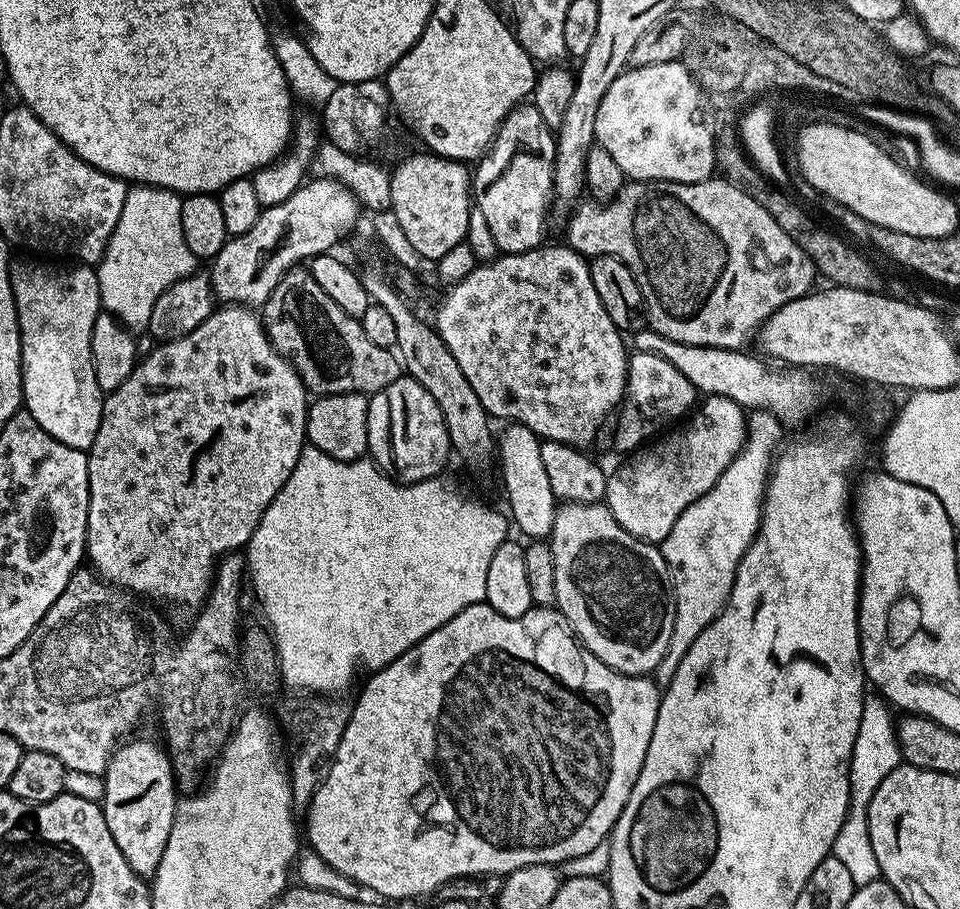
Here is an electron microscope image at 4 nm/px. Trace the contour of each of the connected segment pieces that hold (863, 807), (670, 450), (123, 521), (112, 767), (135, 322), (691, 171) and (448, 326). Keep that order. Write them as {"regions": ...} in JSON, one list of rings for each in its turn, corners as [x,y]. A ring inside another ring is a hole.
{"regions":[[[[868,694],[862,706],[862,722],[858,726],[858,738],[854,738],[854,750],[848,763],[848,813],[842,822],[842,830],[838,830],[838,838],[834,838],[831,855],[838,858],[854,878],[857,886],[869,884],[881,879],[878,857],[874,855],[874,846],[870,846],[870,826],[868,811],[870,798],[874,798],[874,790],[882,786],[882,778],[899,768],[902,763],[900,740],[896,736],[897,721],[892,720],[893,709],[887,700],[879,694]]],[[[709,396],[695,409],[694,414],[687,417],[683,428],[684,432],[669,431],[655,442],[631,453],[625,459],[628,460],[625,464],[618,465],[614,470],[611,469],[608,485],[605,488],[603,503],[607,504],[610,514],[618,518],[618,526],[634,534],[634,538],[657,546],[663,545],[666,534],[670,534],[682,510],[686,510],[686,506],[690,506],[698,498],[702,498],[702,494],[709,492],[714,482],[722,478],[726,466],[734,462],[734,458],[742,450],[744,440],[748,436],[748,416],[745,409],[730,398]]],[[[220,306],[213,311],[210,318],[206,318],[206,322],[202,322],[202,326],[198,326],[198,330],[190,330],[190,334],[186,334],[177,340],[166,340],[155,345],[156,349],[149,354],[148,357],[141,359],[137,363],[133,372],[117,389],[107,393],[104,396],[104,409],[101,412],[101,425],[98,426],[97,436],[94,438],[92,447],[87,450],[88,453],[88,489],[90,490],[90,498],[88,499],[88,543],[86,545],[86,560],[91,567],[98,567],[100,571],[112,580],[119,580],[120,583],[128,584],[128,587],[139,588],[143,593],[150,592],[162,598],[170,598],[171,601],[182,600],[185,603],[193,604],[196,608],[200,608],[204,601],[208,599],[208,593],[214,584],[214,577],[218,562],[221,558],[235,553],[237,550],[243,549],[248,543],[248,539],[254,534],[254,530],[258,526],[258,522],[262,518],[262,514],[266,510],[266,506],[270,506],[270,502],[274,502],[274,498],[278,494],[278,490],[282,490],[282,486],[286,486],[286,478],[290,478],[290,474],[294,474],[298,458],[302,454],[302,450],[306,447],[306,422],[308,421],[308,405],[310,403],[310,393],[305,388],[302,378],[298,378],[298,374],[293,370],[292,363],[286,358],[282,358],[282,354],[278,354],[278,350],[274,350],[274,346],[268,340],[268,334],[264,331],[264,321],[259,315],[256,316],[251,307],[248,306]]],[[[125,739],[110,758],[108,769],[103,774],[102,807],[106,826],[110,826],[110,834],[114,834],[118,850],[122,850],[122,858],[130,862],[130,870],[151,878],[156,875],[158,862],[162,862],[162,854],[166,854],[166,842],[170,842],[178,785],[172,771],[172,757],[159,743],[132,739]]],[[[151,186],[129,187],[126,206],[122,206],[122,218],[118,218],[118,226],[114,226],[114,234],[104,251],[96,268],[100,302],[105,313],[108,313],[131,330],[140,334],[150,322],[150,313],[154,310],[154,302],[162,298],[162,294],[174,282],[191,276],[198,268],[198,257],[186,246],[186,238],[182,234],[181,197],[168,188]]],[[[675,60],[658,66],[629,67],[606,90],[602,106],[598,106],[598,122],[594,122],[596,144],[606,149],[610,158],[618,162],[625,177],[632,182],[669,180],[675,184],[697,184],[709,179],[716,168],[716,151],[712,129],[700,117],[702,93],[687,63]]],[[[541,246],[529,252],[510,252],[496,256],[491,262],[481,263],[462,282],[451,285],[444,296],[444,301],[435,309],[434,327],[437,334],[446,342],[450,354],[454,354],[462,374],[466,374],[466,382],[478,394],[478,402],[488,411],[489,417],[496,416],[503,422],[515,422],[526,426],[535,436],[544,440],[557,440],[559,443],[571,446],[584,446],[591,438],[592,432],[588,428],[596,428],[608,416],[608,411],[615,409],[624,399],[624,387],[628,381],[629,349],[626,347],[625,337],[610,322],[610,314],[606,314],[606,306],[602,306],[602,298],[598,298],[598,290],[594,290],[594,282],[590,278],[589,261],[573,248],[548,248]]]]}

